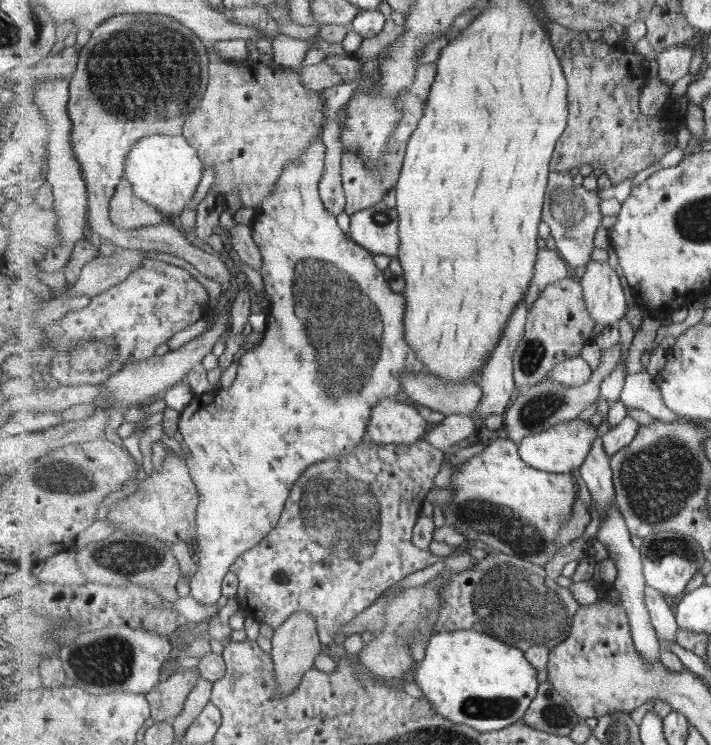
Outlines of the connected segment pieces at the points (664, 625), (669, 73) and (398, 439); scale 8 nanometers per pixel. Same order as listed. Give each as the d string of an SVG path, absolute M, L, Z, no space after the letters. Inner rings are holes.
M648 585L645 586L645 591L644 602L649 608L651 620L659 638L676 643L675 636L677 636L680 627L676 614L669 608L669 604L665 602L666 600L661 592Z
M679 44L671 46L668 50L657 54L656 59L659 62L659 78L671 88L677 80L681 80L683 76L689 74L689 66L691 60L695 56L693 46L687 44Z
M389 397L375 404L367 437L375 443L416 443L427 434L427 420L413 405Z

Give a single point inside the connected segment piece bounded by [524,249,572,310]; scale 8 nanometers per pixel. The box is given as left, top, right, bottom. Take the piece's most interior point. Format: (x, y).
(550, 267)

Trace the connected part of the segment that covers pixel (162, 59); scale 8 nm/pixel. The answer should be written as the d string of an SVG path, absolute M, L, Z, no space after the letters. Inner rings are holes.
M147 13L119 14L101 23L92 32L89 42L79 52L78 68L69 77L71 98L68 103L68 112L73 122L73 132L71 132L73 151L81 163L83 179L87 181L88 231L108 239L118 248L141 250L146 253L155 251L155 253L167 253L184 259L200 273L217 282L223 290L229 290L233 286L231 272L234 268L223 255L215 254L209 249L205 251L205 247L197 243L191 235L181 232L167 222L157 226L147 226L137 231L121 229L111 220L111 199L115 196L115 191L127 172L127 153L131 153L133 145L149 135L183 134L183 125L198 109L210 81L211 56L208 54L208 46L190 28L182 25L174 17ZM79 64L87 66L87 72L91 74L87 72L79 74Z

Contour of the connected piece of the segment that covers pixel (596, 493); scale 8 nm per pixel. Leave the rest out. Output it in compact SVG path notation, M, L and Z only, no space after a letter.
M597 437L586 462L579 470L600 517L598 530L601 530L601 526L605 524L610 514L611 502L616 500L616 487L610 458L608 452L604 450L603 438Z

